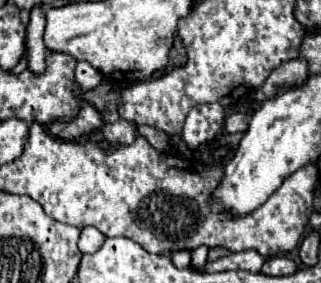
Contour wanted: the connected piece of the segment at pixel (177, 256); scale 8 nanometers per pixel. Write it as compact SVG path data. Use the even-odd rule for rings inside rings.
M183 249L183 251L171 251L169 253L169 257L171 257L171 263L175 265L175 267L191 267L191 251L189 249Z

